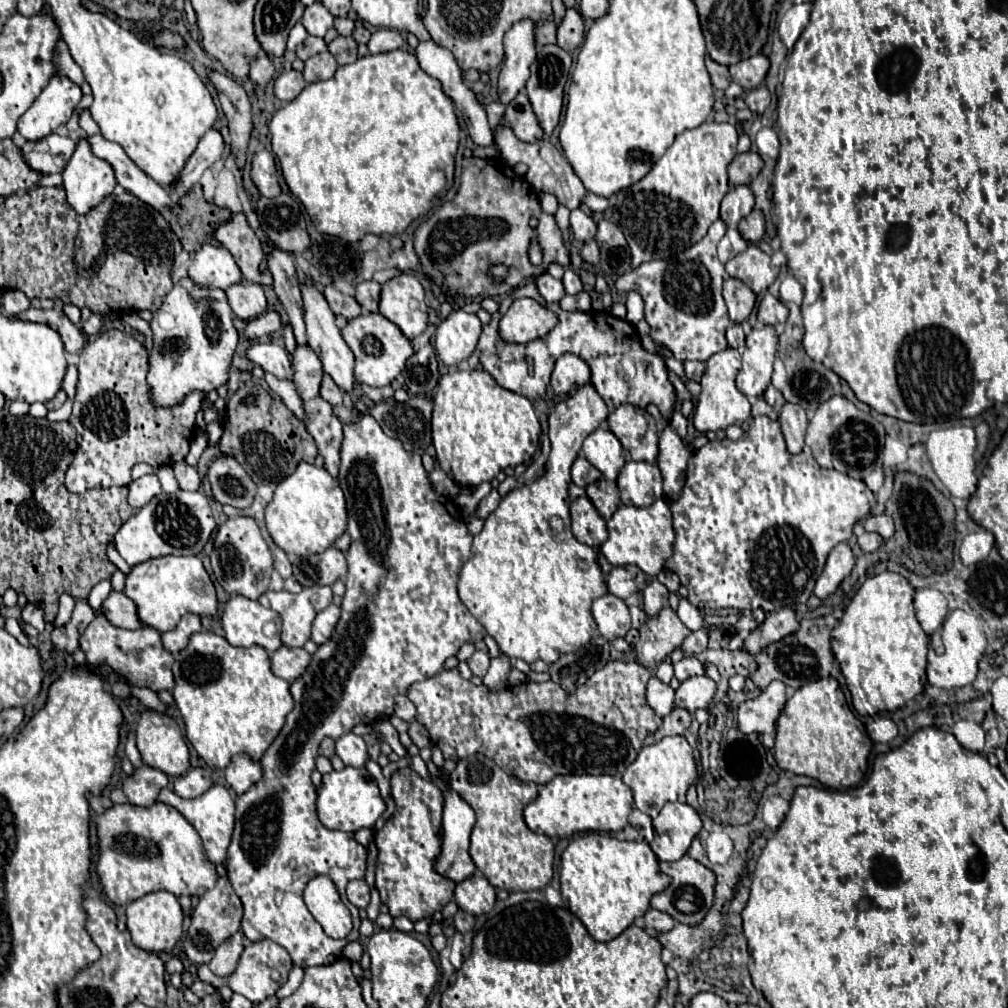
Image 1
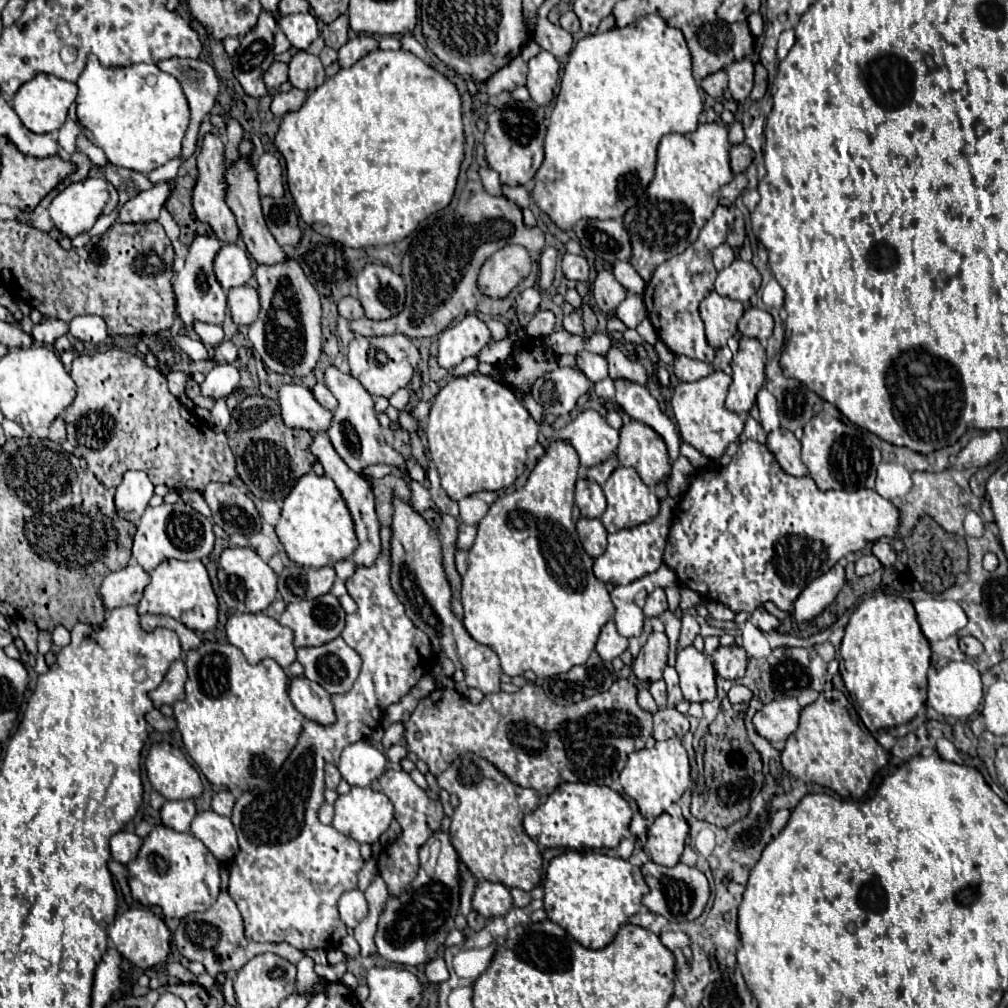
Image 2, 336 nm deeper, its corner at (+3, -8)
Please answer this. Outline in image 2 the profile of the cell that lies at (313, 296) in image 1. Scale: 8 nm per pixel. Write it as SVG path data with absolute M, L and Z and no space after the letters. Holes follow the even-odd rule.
M244 138L240 142L240 160L236 164L228 164L226 168L226 184L228 184L228 194L226 194L226 202L228 206L232 208L234 216L236 216L236 222L238 222L238 228L240 228L240 234L244 238L244 244L246 244L246 250L248 254L252 254L252 258L258 262L258 264L264 264L264 266L274 266L274 264L280 264L280 262L286 262L288 260L288 254L282 250L282 246L274 240L272 232L268 230L266 222L264 222L264 216L262 216L262 208L260 208L260 196L258 196L258 182L256 182L256 172L252 168L252 164L246 162L246 156L250 156L252 152L252 142L248 138Z

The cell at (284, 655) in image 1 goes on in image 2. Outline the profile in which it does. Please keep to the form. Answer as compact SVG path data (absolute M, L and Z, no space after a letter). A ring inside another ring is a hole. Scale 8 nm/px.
M290 676L290 700L292 704L306 716L320 724L334 722L334 710L330 702L330 694L318 684L308 680L306 676Z

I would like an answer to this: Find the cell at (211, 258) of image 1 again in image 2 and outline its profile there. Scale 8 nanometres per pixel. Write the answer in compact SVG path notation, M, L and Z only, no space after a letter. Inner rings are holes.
M224 244L214 260L214 272L224 290L248 284L252 278L252 266L246 250L236 244Z

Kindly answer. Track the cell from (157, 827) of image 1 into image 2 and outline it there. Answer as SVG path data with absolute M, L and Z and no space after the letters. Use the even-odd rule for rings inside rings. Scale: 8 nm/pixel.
M162 822L144 838L138 856L126 864L132 896L142 904L160 906L168 918L182 918L208 910L220 894L218 862L190 832L176 832Z

